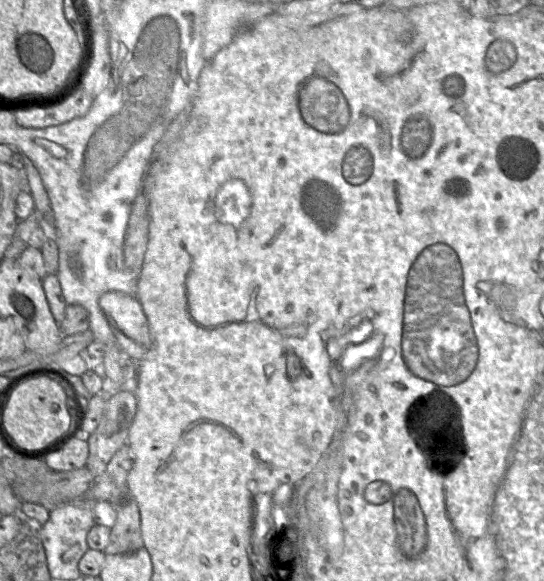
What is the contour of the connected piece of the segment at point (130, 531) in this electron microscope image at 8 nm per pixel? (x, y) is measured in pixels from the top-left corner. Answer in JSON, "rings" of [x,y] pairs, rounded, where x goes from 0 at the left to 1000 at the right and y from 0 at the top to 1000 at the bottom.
{"rings":[[[235,836],[204,854],[199,864],[213,880],[213,897],[204,909],[200,935],[189,950],[193,954],[226,954],[265,941],[257,878]]]}

